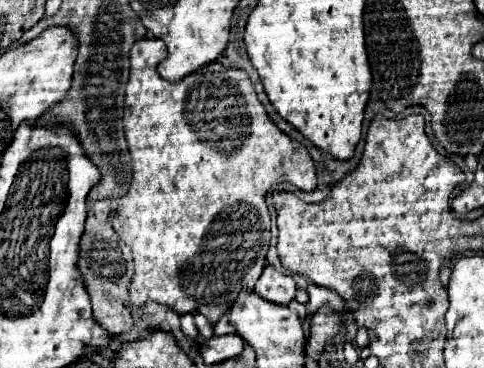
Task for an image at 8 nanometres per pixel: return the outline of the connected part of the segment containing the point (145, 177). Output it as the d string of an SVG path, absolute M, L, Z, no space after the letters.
M157 38L137 40L137 44L133 44L133 48L131 48L131 78L129 78L127 94L125 94L123 124L125 124L125 138L129 142L129 152L131 152L131 160L133 160L133 186L131 186L129 194L119 200L121 208L119 208L119 214L113 220L113 228L119 234L121 242L127 244L131 248L131 252L133 252L135 276L133 276L133 280L129 284L129 296L131 296L133 306L141 308L149 300L153 300L157 304L165 304L165 306L173 308L177 314L199 312L209 322L217 324L219 318L229 312L229 308L237 300L239 292L243 292L243 290L251 292L253 290L255 282L259 280L259 276L261 276L261 272L265 268L269 242L271 242L271 232L269 232L271 230L271 214L269 214L269 208L265 204L265 196L279 182L291 182L299 190L305 190L305 192L315 190L317 188L315 164L313 164L309 152L305 148L301 148L299 142L285 136L269 120L265 108L257 100L257 94L253 92L253 84L249 84L249 76L245 76L245 72L237 72L237 70L227 68L221 62L217 62L217 64L207 64L205 68L201 68L201 72L193 72L193 76L187 76L185 80L173 84L169 80L163 80L157 74L157 66L166 56L167 48L165 43Z

